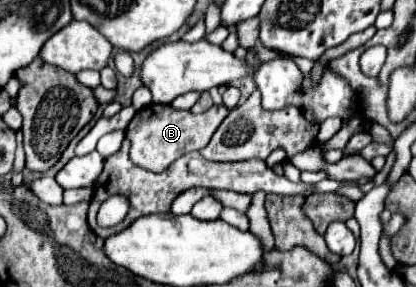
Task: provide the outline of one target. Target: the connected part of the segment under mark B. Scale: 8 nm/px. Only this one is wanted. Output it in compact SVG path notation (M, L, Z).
M150 104L138 110L126 128L126 138L132 142L130 158L138 166L144 166L146 170L164 172L176 158L194 150L202 150L226 116L228 116L228 108L222 104L214 104L210 110L202 114L176 110L164 104Z

